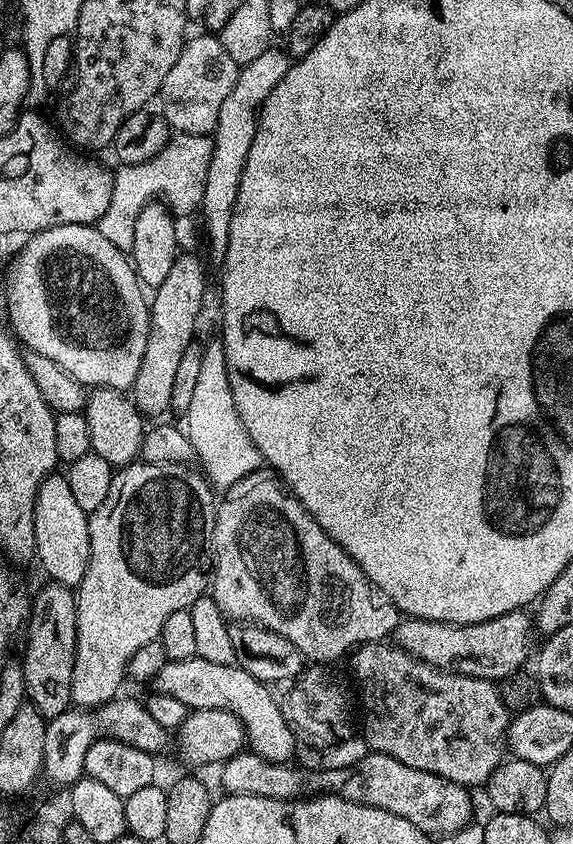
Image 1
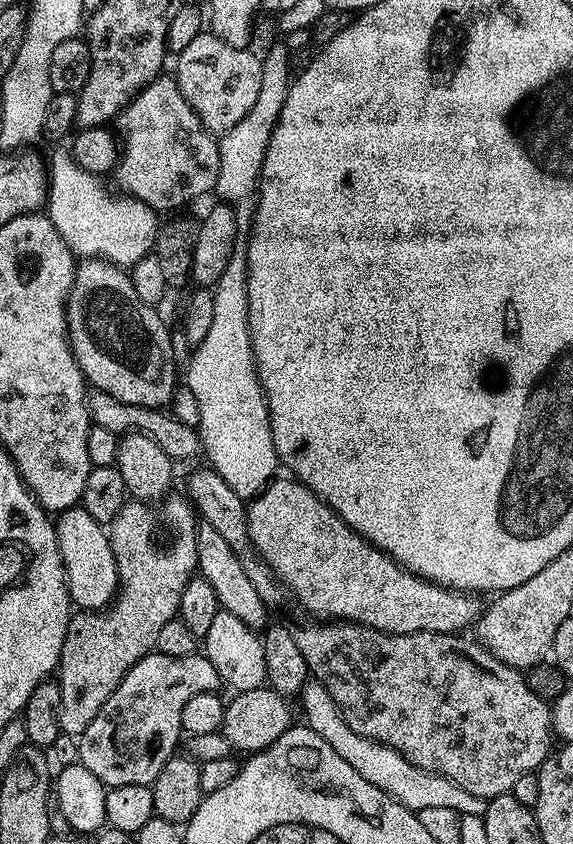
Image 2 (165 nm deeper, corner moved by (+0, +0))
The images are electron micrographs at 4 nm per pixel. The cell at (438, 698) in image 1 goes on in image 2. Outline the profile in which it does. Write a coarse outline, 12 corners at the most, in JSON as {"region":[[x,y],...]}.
{"region":[[211,466],[190,500],[350,730],[477,796],[553,751],[521,669],[464,634],[307,612]]}

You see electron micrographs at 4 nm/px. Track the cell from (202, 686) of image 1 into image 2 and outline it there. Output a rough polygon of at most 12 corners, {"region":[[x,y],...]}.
{"region":[[155,650],[78,738],[108,788],[152,785],[172,724],[222,681],[203,654]]}

